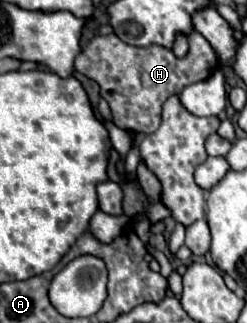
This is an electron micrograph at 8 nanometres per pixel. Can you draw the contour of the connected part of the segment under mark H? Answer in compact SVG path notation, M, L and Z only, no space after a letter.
M193 31L189 35L189 53L187 57L183 59L175 59L173 51L165 49L165 47L157 47L157 45L151 45L151 47L135 47L135 45L127 45L123 43L115 33L111 35L99 35L99 37L93 37L87 47L77 55L75 59L75 69L87 77L91 77L99 87L101 87L101 97L109 103L111 107L111 113L113 113L113 123L125 131L143 131L143 133L153 133L159 123L161 123L161 105L165 103L167 97L175 95L175 93L181 93L183 87L191 85L191 83L197 83L197 81L203 81L207 79L219 65L219 59L217 59L217 53L213 51L213 47L209 45L209 41L199 35L197 31Z

